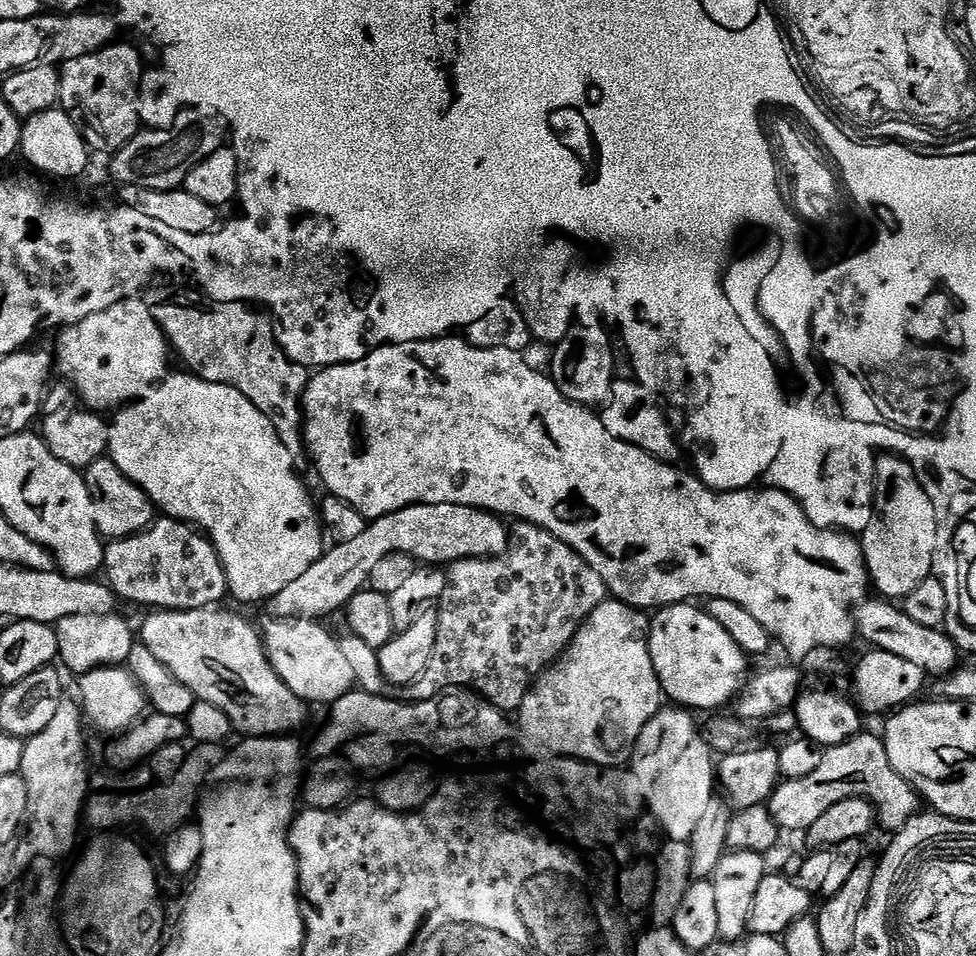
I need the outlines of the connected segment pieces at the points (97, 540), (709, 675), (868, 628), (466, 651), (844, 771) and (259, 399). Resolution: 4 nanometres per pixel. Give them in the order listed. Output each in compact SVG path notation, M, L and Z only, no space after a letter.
M46 454L36 492L28 492L28 502L20 502L20 508L12 508L9 521L28 538L42 545L64 575L92 578L97 575L96 571L101 571L106 544L94 522L88 487L83 475L57 456Z
M692 602L666 604L651 617L648 630L650 658L654 662L654 670L669 701L689 710L697 710L696 708L720 710L723 709L720 708L723 704L731 705L744 691L745 683L750 676L750 671L748 672L750 656L707 610L703 607L695 608L696 606Z
M884 598L865 599L854 609L854 626L859 639L869 640L873 649L890 654L898 654L898 658L907 658L916 666L922 666L924 672L932 678L943 678L958 666L956 660L957 641L949 636L943 627L931 628L922 626L922 622L914 622L903 607L894 605Z
M516 522L510 528L510 543L504 552L497 556L467 556L464 560L451 561L450 567L447 569L447 584L444 593L438 599L438 634L436 635L436 645L434 646L434 654L430 658L430 662L426 666L423 674L407 685L407 699L409 701L426 700L436 695L441 690L452 686L463 686L465 689L476 693L483 701L488 701L493 707L500 709L505 714L515 713L520 705L524 703L529 688L532 687L537 676L548 667L549 664L555 662L562 655L564 649L574 638L574 634L584 624L584 619L589 616L594 609L597 608L603 600L609 599L610 593L604 584L602 574L598 574L598 570L594 570L594 566L590 566L590 562L586 562L578 555L566 542L562 542L553 532L549 532L547 528L539 528L537 524L529 524L527 522Z
M868 730L827 749L818 770L806 774L806 778L777 784L768 808L783 829L804 834L814 826L814 822L818 822L818 818L822 818L822 814L826 814L826 810L830 810L830 806L838 806L838 802L846 802L846 798L859 796L871 800L878 811L878 820L891 825L902 824L909 813L922 808L921 797L912 787L911 780L894 770L883 739L879 735L871 736Z
M156 286L149 287L143 293L142 299L144 305L150 310L150 314L158 322L158 326L164 332L169 345L185 360L187 367L194 370L195 375L203 380L218 382L219 384L228 384L234 390L246 394L266 418L270 418L270 426L278 430L278 438L282 446L286 446L288 455L292 458L304 456L306 445L304 442L304 410L302 401L304 399L304 389L308 387L310 372L304 367L289 358L280 348L276 340L276 330L273 321L267 315L262 316L261 311L255 310L247 303L218 301L218 310L216 310L216 300L204 295L198 300L198 304L192 310L180 310L180 308L166 308L166 306L156 306L162 296L156 296Z

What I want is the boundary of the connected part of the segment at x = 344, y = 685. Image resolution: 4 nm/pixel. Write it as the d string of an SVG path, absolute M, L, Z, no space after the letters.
M272 618L269 621L269 624L262 628L264 652L268 656L270 666L274 666L278 678L282 678L282 682L286 682L286 686L290 686L290 690L294 690L294 694L298 694L300 700L309 705L330 706L338 698L342 698L342 694L346 694L354 688L356 684L354 669L351 668L349 660L342 655L339 639L335 635L332 637L332 632L319 619L291 618L279 622Z

